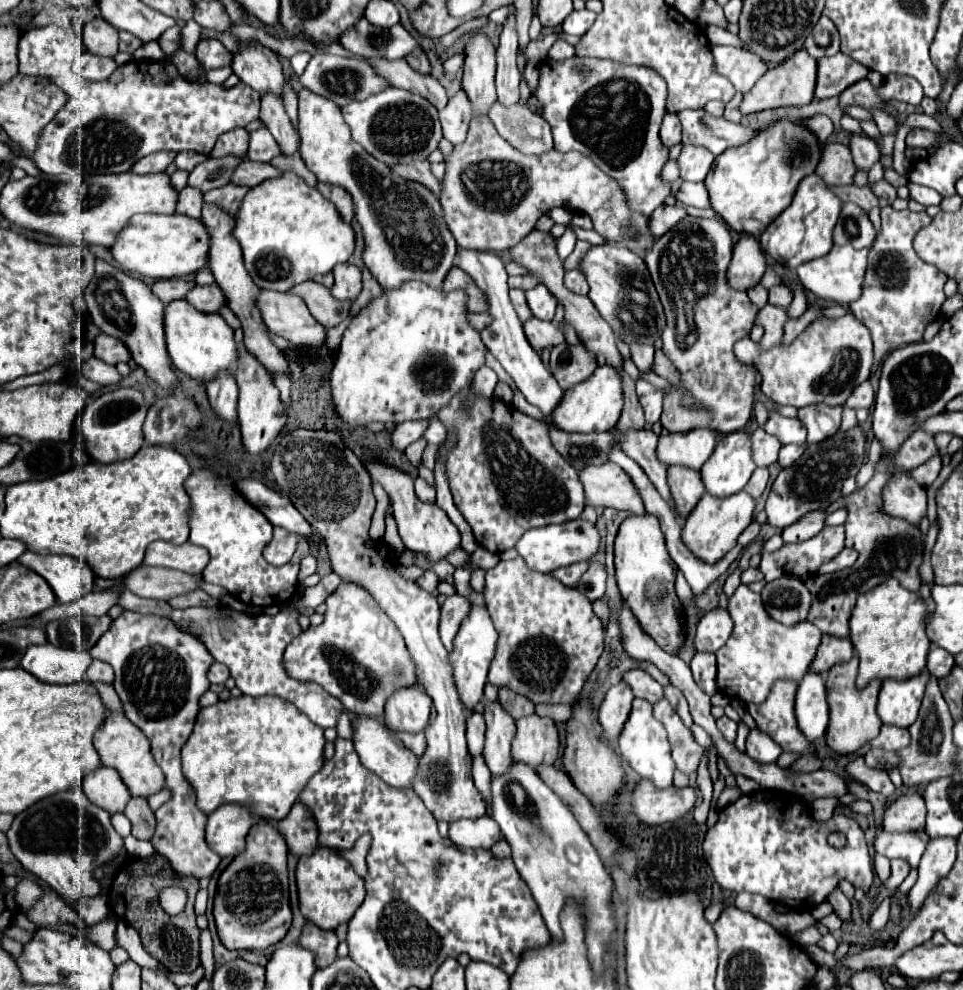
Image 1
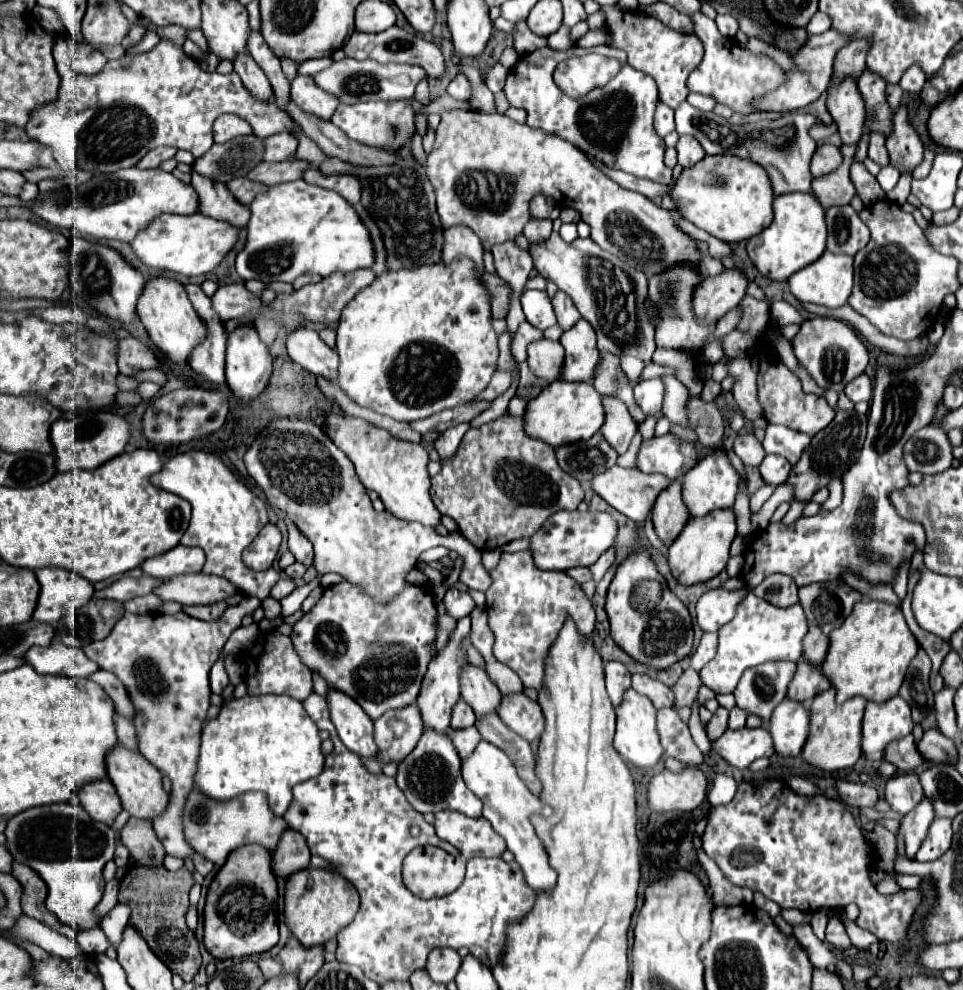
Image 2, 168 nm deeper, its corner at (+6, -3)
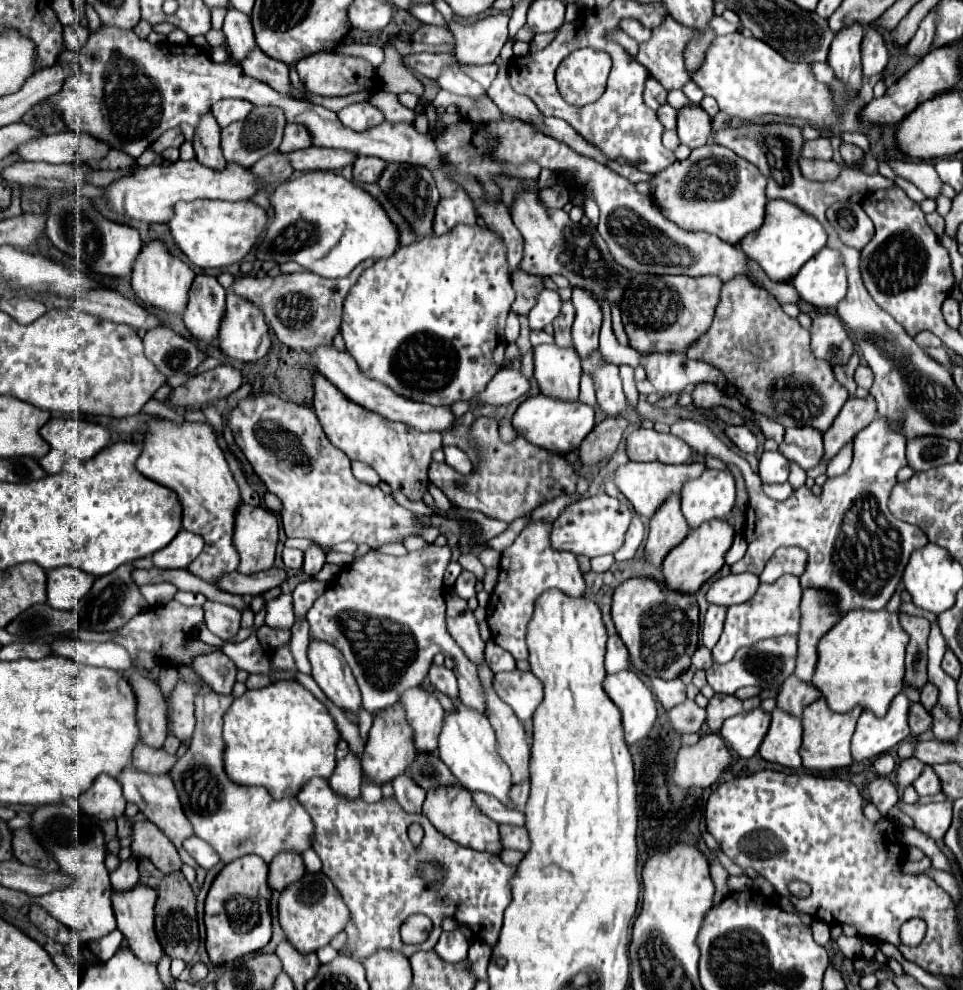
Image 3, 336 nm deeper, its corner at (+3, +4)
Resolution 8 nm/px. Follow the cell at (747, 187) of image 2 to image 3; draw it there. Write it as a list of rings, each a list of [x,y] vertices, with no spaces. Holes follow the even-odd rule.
[[[706,143],[704,147],[698,147],[690,153],[688,159],[676,161],[668,169],[660,171],[652,177],[652,189],[654,189],[654,201],[662,209],[662,213],[672,219],[678,227],[688,231],[706,231],[712,233],[732,245],[740,243],[740,239],[752,231],[758,231],[766,217],[766,181],[764,175],[756,169],[756,165],[748,163],[746,159],[732,153],[732,149],[720,147],[716,143]]]

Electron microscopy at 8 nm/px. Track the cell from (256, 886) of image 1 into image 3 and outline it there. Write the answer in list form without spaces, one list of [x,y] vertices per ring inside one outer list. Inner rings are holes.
[[[244,855],[218,873],[206,897],[206,951],[212,963],[234,961],[246,953],[260,951],[272,937],[270,917],[272,889],[268,885],[268,865],[256,855]]]

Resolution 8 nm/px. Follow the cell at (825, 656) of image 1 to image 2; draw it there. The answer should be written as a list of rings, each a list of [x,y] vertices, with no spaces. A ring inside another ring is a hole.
[[[801,660],[797,664],[797,672],[787,688],[787,698],[795,700],[795,702],[809,702],[813,700],[817,694],[825,692],[829,688],[829,680],[821,674],[821,668],[809,664],[807,660]]]

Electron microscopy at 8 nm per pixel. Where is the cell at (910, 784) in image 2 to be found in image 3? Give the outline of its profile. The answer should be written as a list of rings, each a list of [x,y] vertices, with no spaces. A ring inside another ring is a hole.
[[[914,757],[900,761],[900,765],[898,765],[898,769],[896,769],[898,787],[900,787],[900,789],[910,787],[910,785],[916,781],[916,777],[920,777],[922,771],[924,771],[924,763],[918,761],[918,759],[914,759]]]

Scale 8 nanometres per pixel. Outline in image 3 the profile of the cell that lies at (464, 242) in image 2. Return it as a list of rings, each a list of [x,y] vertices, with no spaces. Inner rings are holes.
[[[458,191],[450,199],[442,199],[436,207],[434,233],[444,235],[456,225],[476,225],[476,209],[464,191]]]

